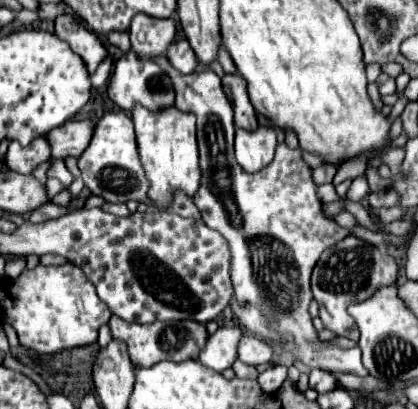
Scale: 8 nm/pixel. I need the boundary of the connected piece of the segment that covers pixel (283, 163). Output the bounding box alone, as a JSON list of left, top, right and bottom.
[154,57,368,377]

